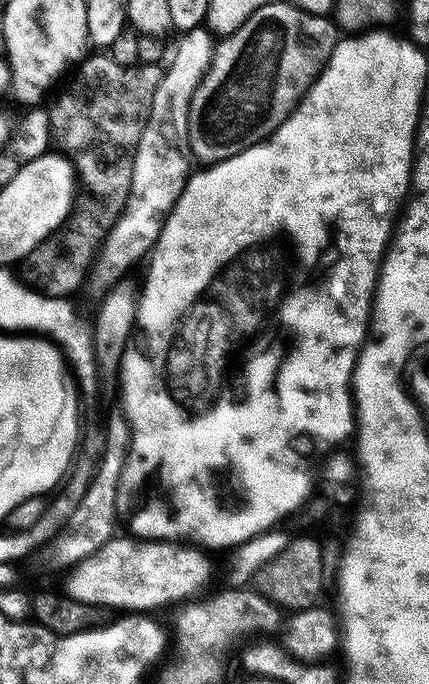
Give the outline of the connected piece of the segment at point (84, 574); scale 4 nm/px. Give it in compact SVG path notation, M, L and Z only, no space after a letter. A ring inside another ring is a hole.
M125 536L117 540L110 538L92 556L71 569L67 595L78 602L100 604L103 608L124 608L120 610L128 614L152 614L155 608L164 608L167 604L180 606L199 597L196 595L211 582L212 560L207 551L188 542Z

